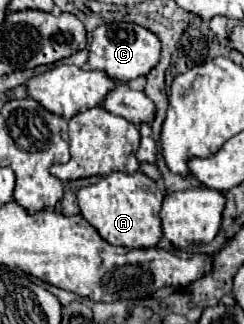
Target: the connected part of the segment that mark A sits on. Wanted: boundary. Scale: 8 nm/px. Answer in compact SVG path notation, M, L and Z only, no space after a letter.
M140 170L134 174L112 172L100 178L100 182L78 190L80 214L98 230L106 242L126 248L150 248L158 244L162 238L162 198L164 194L158 190L156 182Z

